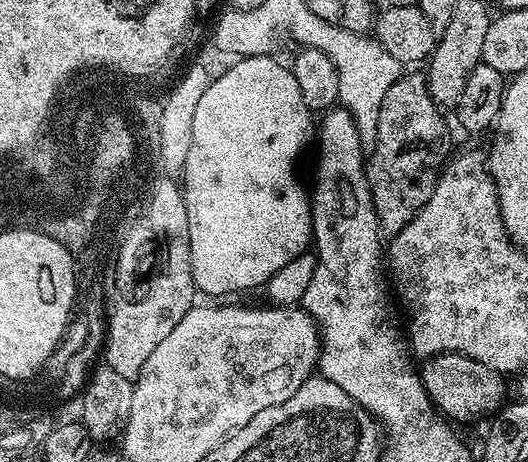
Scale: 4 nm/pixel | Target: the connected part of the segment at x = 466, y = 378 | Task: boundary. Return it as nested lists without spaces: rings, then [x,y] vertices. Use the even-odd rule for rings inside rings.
[[[446,352],[428,356],[422,364],[418,373],[432,405],[451,422],[475,420],[478,416],[485,415],[491,407],[494,409],[500,403],[498,400],[507,392],[507,384],[503,381],[506,380],[504,373],[493,370],[465,354]]]

